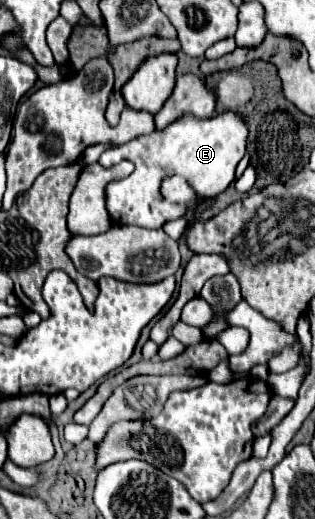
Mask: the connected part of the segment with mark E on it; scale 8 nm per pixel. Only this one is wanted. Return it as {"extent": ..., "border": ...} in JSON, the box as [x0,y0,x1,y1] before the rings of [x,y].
{"extent":[98,110,248,228],"border":[[[226,110],[226,112],[220,112],[218,116],[212,116],[206,120],[190,116],[190,114],[180,116],[178,120],[174,120],[174,124],[168,124],[164,130],[154,130],[152,134],[138,136],[136,140],[130,140],[122,146],[106,150],[98,160],[103,167],[110,168],[124,160],[134,164],[134,172],[128,178],[110,182],[106,188],[106,206],[108,206],[112,222],[114,224],[134,224],[134,226],[142,226],[142,228],[162,228],[166,222],[182,218],[186,208],[182,208],[180,204],[170,204],[162,198],[162,194],[160,194],[162,178],[168,174],[178,174],[192,184],[192,188],[198,192],[198,196],[212,198],[218,192],[222,192],[224,188],[228,188],[228,184],[234,180],[236,166],[246,154],[246,140],[248,140],[248,128],[246,128],[244,116],[238,112]]]}

